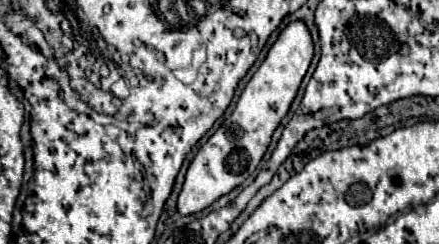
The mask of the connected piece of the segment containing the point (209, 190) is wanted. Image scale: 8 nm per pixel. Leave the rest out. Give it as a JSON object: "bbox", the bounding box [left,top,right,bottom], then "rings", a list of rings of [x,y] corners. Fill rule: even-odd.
{"bbox":[177,21,313,215],"rings":[[[301,21],[289,23],[281,31],[275,45],[269,49],[265,61],[245,85],[229,121],[225,121],[225,125],[219,127],[215,135],[211,135],[211,139],[199,149],[199,153],[191,161],[177,201],[177,211],[181,215],[193,215],[203,211],[221,195],[227,195],[231,189],[241,185],[257,169],[261,157],[265,155],[271,143],[273,131],[287,115],[299,91],[299,85],[311,65],[311,59],[313,41],[307,27]]]}

